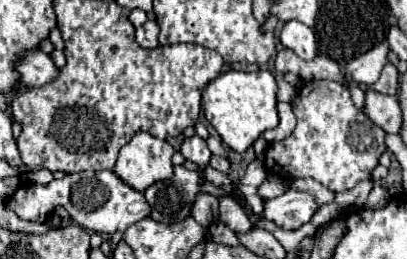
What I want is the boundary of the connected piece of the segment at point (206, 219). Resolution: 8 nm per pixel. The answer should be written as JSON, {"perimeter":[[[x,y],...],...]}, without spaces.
{"perimeter":[[[200,193],[196,203],[192,205],[192,217],[206,229],[212,221],[218,219],[218,199],[214,195]]]}

